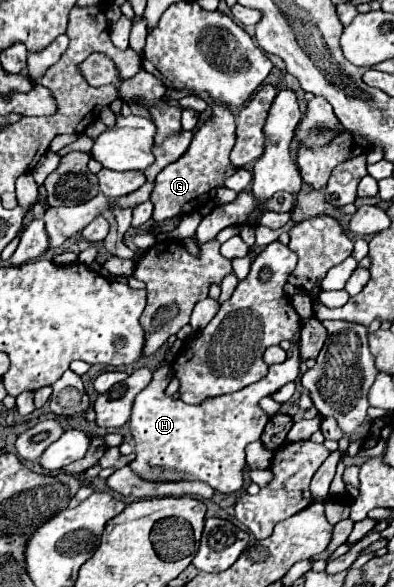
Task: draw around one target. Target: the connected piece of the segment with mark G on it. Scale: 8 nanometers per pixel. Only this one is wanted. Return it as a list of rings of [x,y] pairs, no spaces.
[[[206,92],[196,95],[210,105],[212,115],[198,129],[188,151],[176,163],[170,163],[164,171],[160,171],[160,175],[156,177],[156,185],[150,195],[150,201],[154,203],[154,217],[152,217],[154,221],[178,217],[178,215],[182,215],[182,211],[188,211],[188,207],[198,207],[200,203],[204,203],[208,197],[214,195],[216,187],[224,185],[224,179],[228,179],[230,175],[234,175],[238,171],[238,167],[234,167],[228,159],[228,155],[234,147],[234,139],[236,139],[234,113],[222,101],[210,99],[210,95]]]

